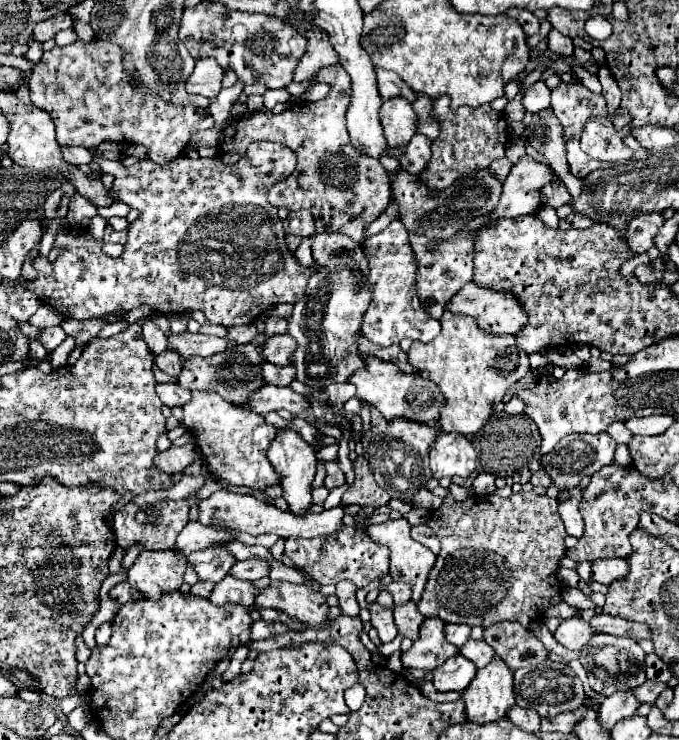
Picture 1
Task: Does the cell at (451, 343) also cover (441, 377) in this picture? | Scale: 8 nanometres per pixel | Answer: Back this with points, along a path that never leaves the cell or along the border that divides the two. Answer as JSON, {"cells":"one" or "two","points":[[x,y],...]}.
{"cells":"one","points":[[450,362]]}

